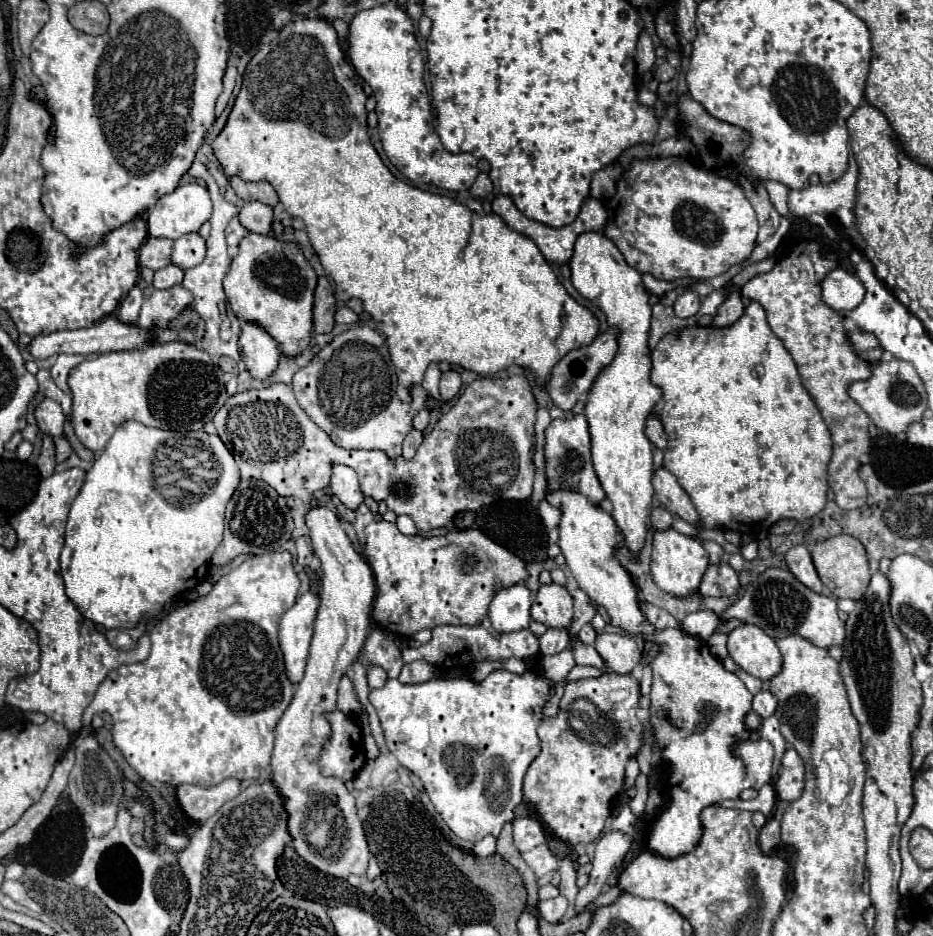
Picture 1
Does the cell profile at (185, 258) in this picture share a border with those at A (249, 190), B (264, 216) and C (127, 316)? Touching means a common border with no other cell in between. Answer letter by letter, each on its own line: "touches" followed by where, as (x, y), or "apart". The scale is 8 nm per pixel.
A: apart
B: apart
C: apart

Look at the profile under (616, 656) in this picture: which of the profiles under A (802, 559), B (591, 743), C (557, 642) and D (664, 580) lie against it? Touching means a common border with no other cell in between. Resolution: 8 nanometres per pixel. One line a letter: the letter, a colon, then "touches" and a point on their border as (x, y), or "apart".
A: apart
B: touches (618, 673)
C: apart
D: apart

